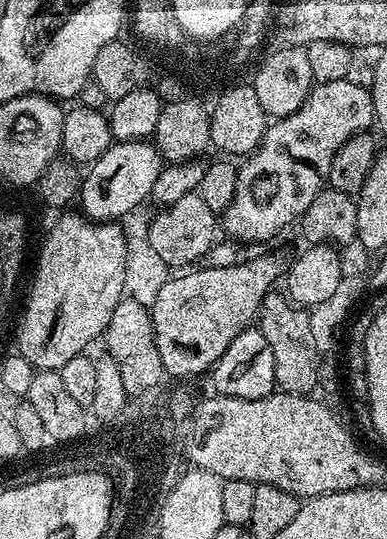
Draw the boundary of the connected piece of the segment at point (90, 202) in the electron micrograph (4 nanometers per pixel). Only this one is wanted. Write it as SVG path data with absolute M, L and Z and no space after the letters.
M149 140L114 141L108 151L85 170L80 190L81 212L91 221L117 222L122 219L118 217L132 212L142 200L149 198L152 183L156 183L162 168L162 157Z

